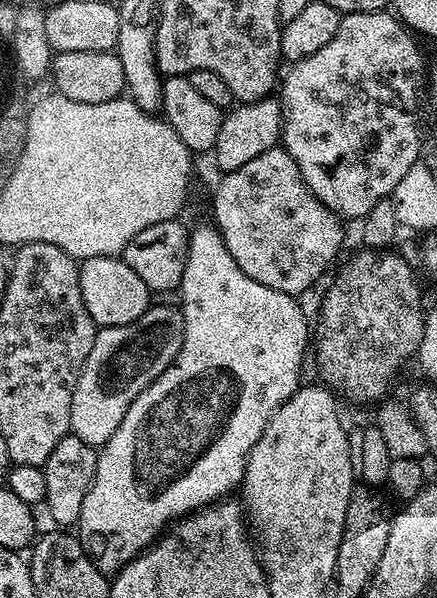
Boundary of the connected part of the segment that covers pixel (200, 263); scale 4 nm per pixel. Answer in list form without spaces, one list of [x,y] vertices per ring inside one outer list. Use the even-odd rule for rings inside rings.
[[[202,224],[189,233],[187,260],[182,280],[178,287],[180,294],[179,309],[184,315],[184,339],[182,348],[175,360],[158,376],[144,391],[126,408],[126,416],[122,416],[122,424],[118,424],[118,432],[106,440],[104,446],[99,447],[96,455],[96,475],[86,492],[86,500],[82,500],[82,512],[78,523],[78,537],[84,550],[90,556],[92,563],[103,574],[115,575],[130,560],[134,560],[142,551],[148,549],[157,537],[169,529],[177,520],[188,517],[189,514],[201,510],[203,506],[210,506],[214,502],[227,499],[232,489],[239,487],[244,481],[244,469],[248,463],[250,452],[262,436],[270,416],[274,416],[276,409],[295,392],[301,385],[300,365],[304,362],[304,349],[310,346],[310,322],[304,319],[304,310],[297,299],[286,292],[278,292],[274,288],[266,288],[266,284],[258,284],[258,280],[250,280],[242,268],[238,268],[237,261],[230,256],[225,246],[225,240],[215,225]]]

